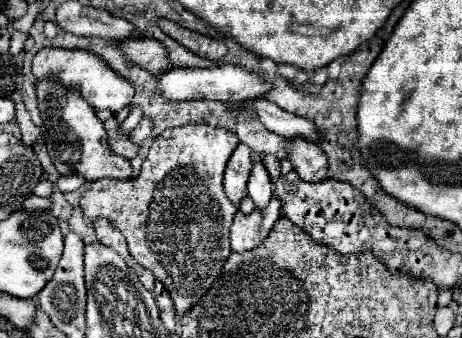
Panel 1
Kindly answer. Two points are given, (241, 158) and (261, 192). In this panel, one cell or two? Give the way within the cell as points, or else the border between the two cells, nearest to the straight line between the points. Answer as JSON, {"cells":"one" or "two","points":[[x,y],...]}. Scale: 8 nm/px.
{"cells":"two","points":[[248,195],[248,181],[251,170],[253,169],[255,158]]}

